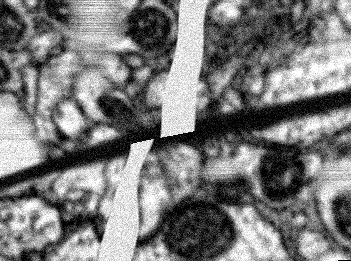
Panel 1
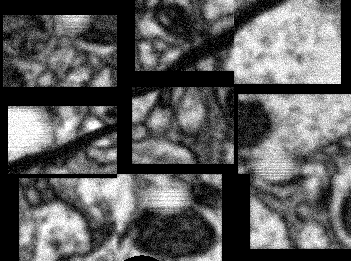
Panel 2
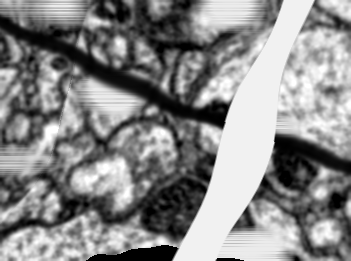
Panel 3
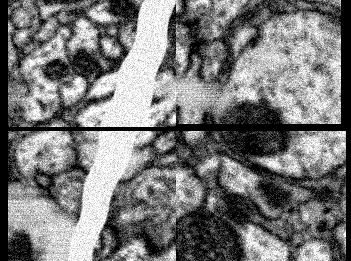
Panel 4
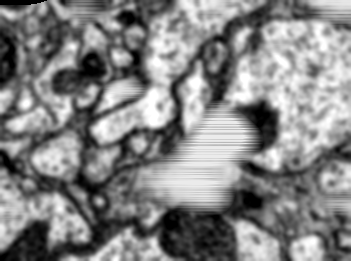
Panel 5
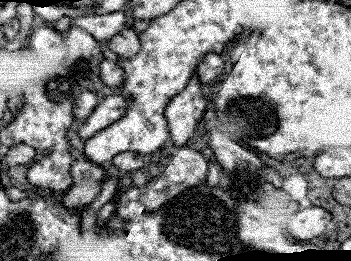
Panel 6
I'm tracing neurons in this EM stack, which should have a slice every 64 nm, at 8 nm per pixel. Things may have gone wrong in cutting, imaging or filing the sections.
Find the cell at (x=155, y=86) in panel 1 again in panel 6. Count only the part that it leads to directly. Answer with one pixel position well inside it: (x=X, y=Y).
(x=112, y=109)

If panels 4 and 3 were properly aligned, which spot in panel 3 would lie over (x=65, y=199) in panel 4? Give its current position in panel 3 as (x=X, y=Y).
(x=65, y=173)

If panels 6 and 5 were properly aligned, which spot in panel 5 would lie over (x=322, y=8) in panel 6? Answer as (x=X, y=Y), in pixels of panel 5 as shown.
(x=315, y=24)

